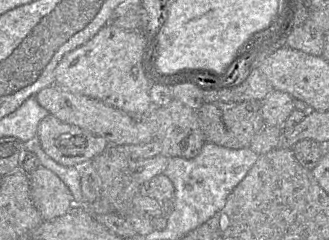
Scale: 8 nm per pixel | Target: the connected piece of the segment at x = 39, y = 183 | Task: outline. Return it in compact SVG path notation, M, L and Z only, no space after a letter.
M40 165L29 180L32 200L43 221L54 220L76 205L69 188L53 171Z

